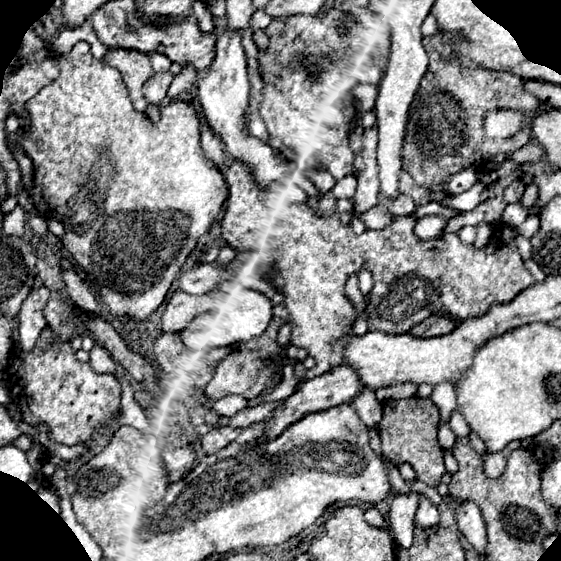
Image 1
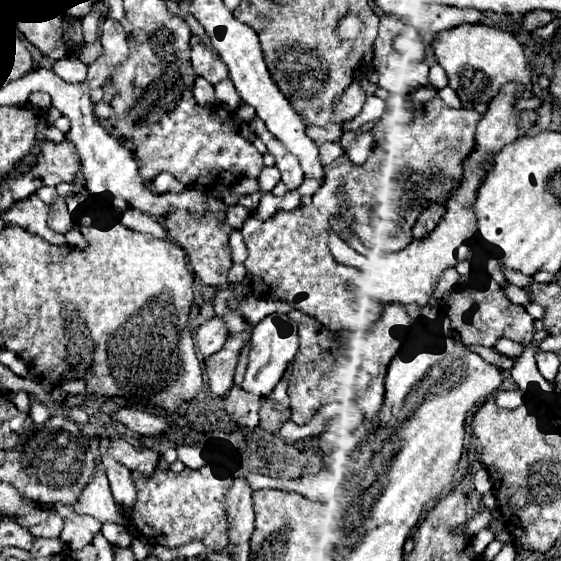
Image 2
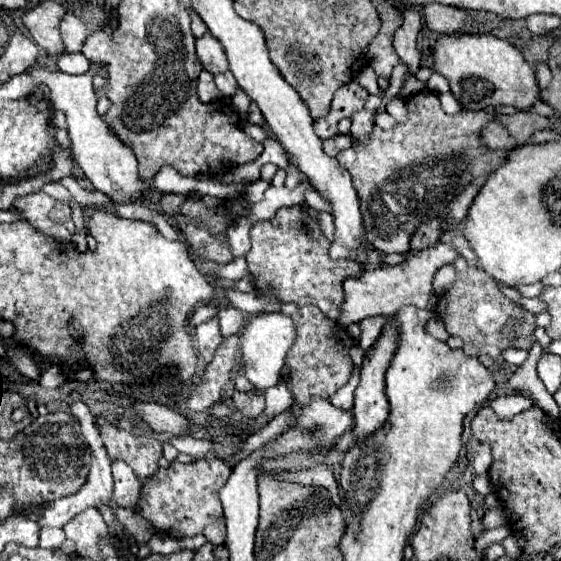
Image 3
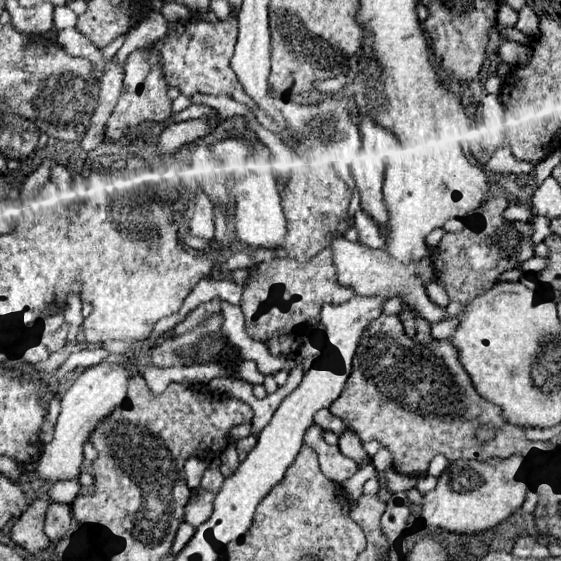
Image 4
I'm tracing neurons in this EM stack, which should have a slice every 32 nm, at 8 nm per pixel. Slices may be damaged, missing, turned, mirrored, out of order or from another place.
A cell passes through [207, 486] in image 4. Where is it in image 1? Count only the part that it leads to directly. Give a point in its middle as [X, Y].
[365, 95]

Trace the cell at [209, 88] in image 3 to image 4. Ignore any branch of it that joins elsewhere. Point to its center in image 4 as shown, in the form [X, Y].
[195, 467]

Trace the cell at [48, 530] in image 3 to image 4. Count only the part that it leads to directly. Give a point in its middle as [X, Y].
[64, 17]

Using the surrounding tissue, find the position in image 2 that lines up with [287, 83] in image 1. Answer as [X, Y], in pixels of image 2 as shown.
[155, 127]

